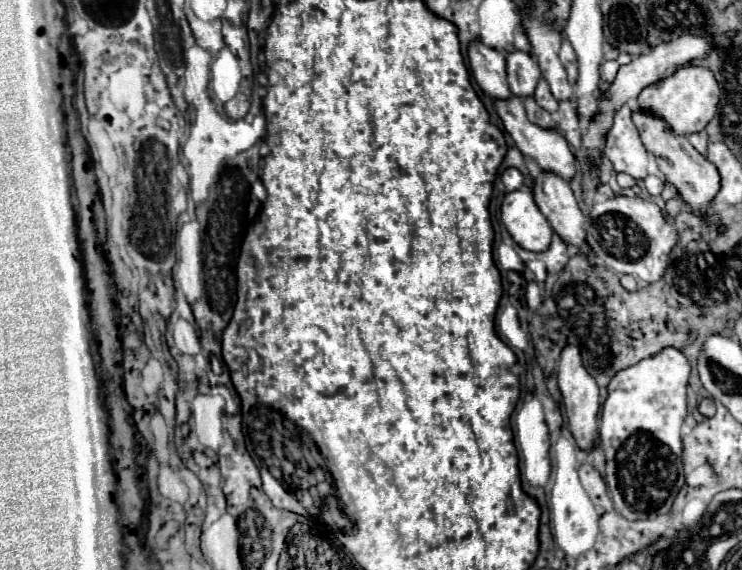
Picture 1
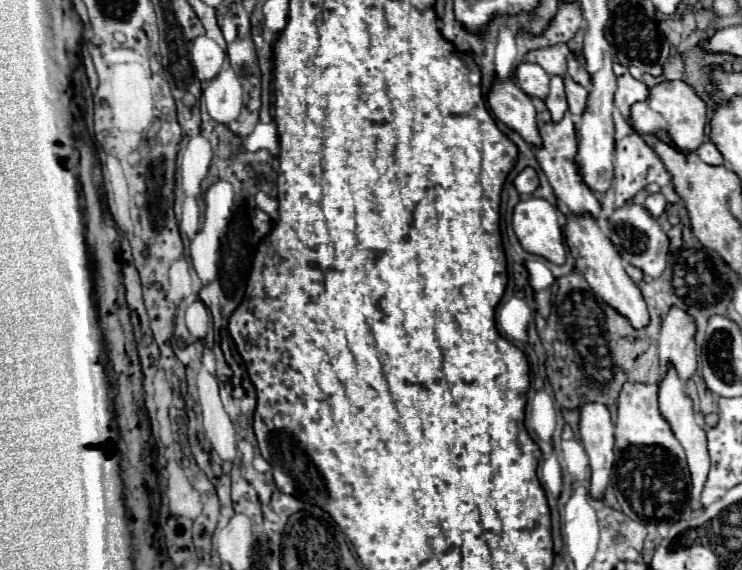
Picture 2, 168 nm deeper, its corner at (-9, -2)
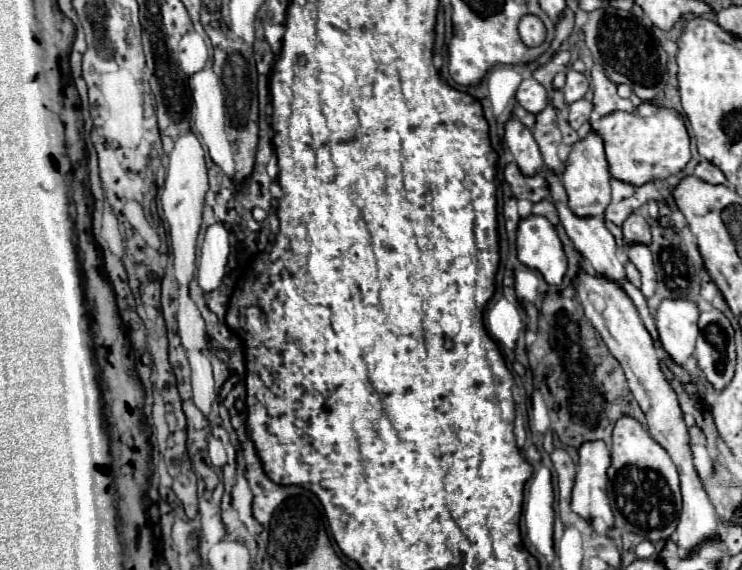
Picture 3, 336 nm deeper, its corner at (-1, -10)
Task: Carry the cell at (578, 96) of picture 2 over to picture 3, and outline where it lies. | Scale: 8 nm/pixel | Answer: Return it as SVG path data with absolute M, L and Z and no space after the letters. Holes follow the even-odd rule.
M580 99L580 101L570 105L568 123L578 131L582 125L586 125L590 121L590 113L592 113L592 103L586 99Z

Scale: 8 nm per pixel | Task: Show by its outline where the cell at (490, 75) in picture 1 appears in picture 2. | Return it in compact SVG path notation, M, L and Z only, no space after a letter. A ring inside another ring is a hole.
M496 77L488 93L488 103L494 115L510 129L518 131L532 147L538 147L542 143L538 135L534 105L514 79Z

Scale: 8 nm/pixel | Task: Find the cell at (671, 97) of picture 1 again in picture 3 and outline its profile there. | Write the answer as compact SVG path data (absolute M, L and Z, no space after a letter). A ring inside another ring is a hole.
M642 103L634 113L616 111L606 117L598 117L596 121L592 119L590 127L602 137L610 175L618 181L640 187L642 183L676 175L690 161L690 139L684 119L672 109Z

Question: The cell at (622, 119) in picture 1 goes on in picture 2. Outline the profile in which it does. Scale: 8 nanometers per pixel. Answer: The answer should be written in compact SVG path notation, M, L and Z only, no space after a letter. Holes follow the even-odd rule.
M614 63L614 73L616 73L616 79L618 79L618 89L616 89L616 95L614 95L614 103L624 119L628 121L630 119L630 107L636 103L636 101L644 101L646 95L648 95L648 87L634 79L628 69L620 63Z

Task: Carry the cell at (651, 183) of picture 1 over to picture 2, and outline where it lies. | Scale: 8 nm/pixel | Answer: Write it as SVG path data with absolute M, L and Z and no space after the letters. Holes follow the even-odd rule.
M654 193L654 195L650 195L650 197L646 199L644 205L648 207L648 211L650 211L654 217L658 217L658 215L666 209L666 197L664 197L662 193Z

